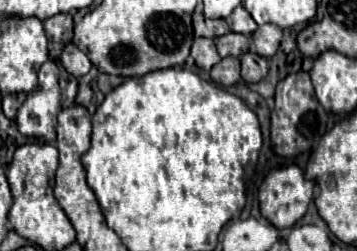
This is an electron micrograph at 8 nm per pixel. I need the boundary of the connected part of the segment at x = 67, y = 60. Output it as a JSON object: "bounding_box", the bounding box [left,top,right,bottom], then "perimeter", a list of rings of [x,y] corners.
{"bounding_box":[61,44,91,78],"perimeter":[[[67,44],[67,46],[63,48],[61,62],[63,62],[63,68],[65,68],[69,74],[73,74],[75,78],[85,76],[85,74],[91,70],[89,58],[87,58],[75,44]]]}

